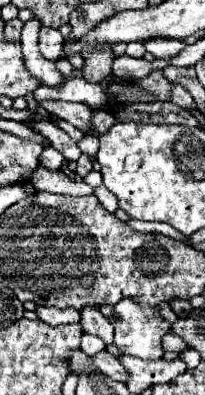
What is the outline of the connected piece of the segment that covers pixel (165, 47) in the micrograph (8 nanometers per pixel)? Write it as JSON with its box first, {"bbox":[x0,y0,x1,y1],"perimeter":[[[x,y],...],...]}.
{"bbox":[146,37,186,59],"perimeter":[[[154,37],[154,41],[146,41],[146,51],[154,53],[156,59],[170,59],[174,55],[178,55],[178,51],[182,47],[186,47],[184,41],[178,39],[168,39],[168,37]]]}

